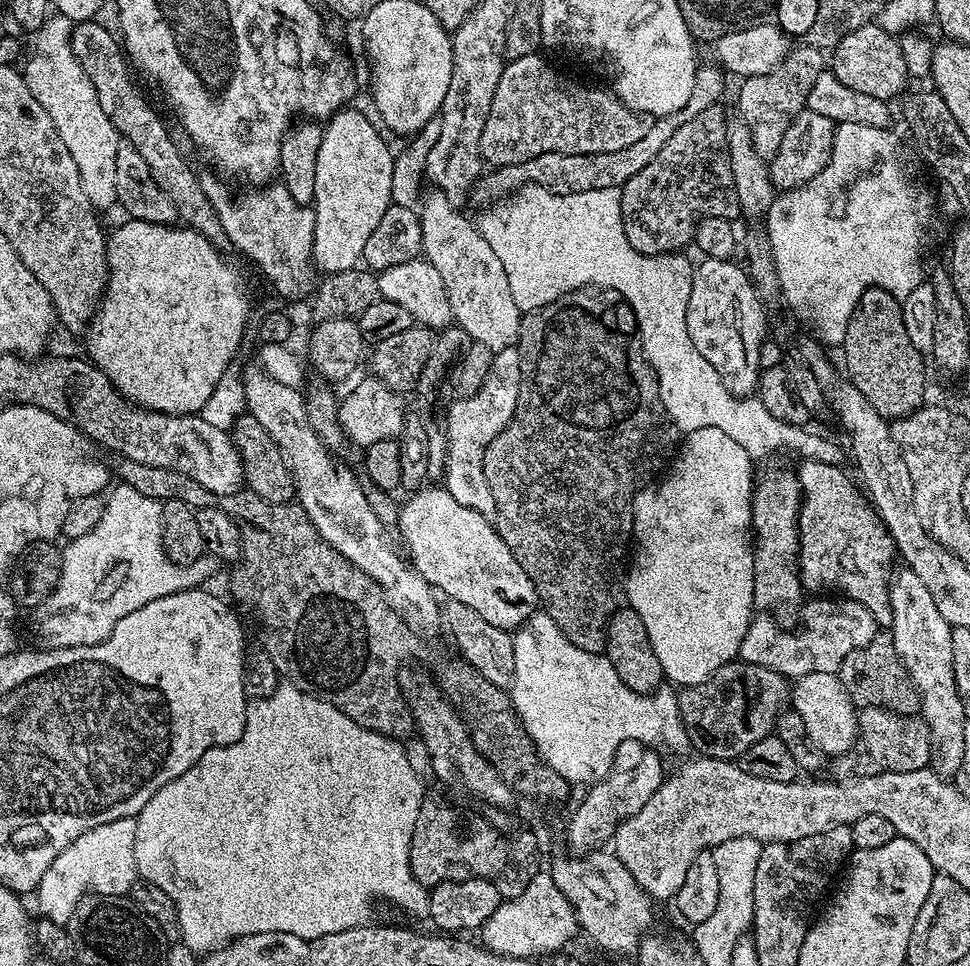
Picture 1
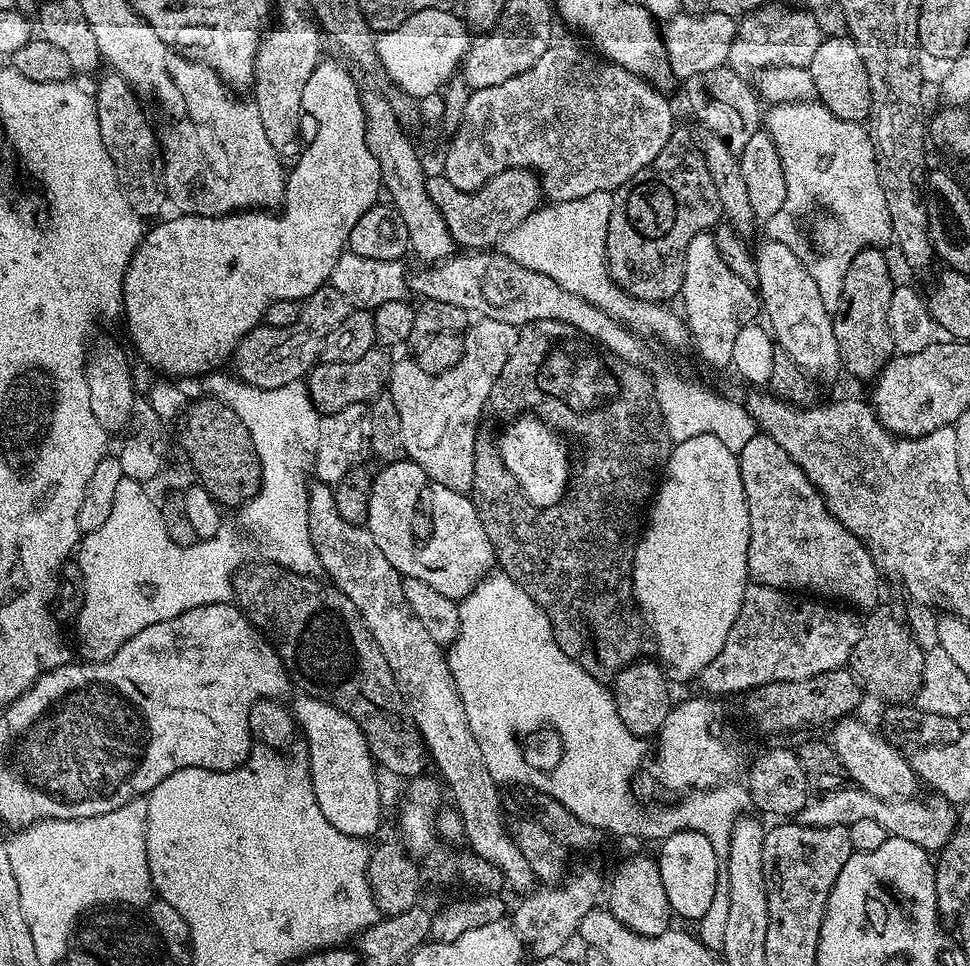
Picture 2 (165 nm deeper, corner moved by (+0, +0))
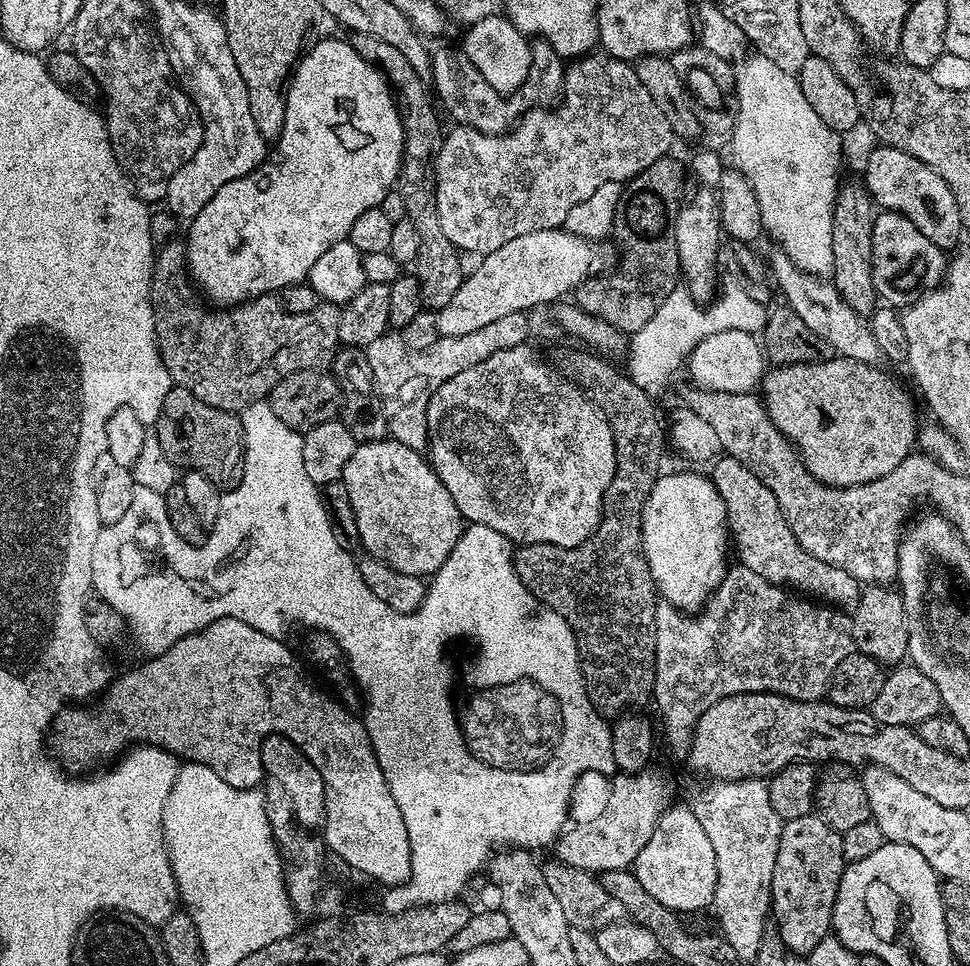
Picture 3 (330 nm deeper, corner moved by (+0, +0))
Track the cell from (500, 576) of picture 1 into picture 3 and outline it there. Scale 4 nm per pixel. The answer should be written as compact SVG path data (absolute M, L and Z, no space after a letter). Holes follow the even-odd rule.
M391 438L357 443L354 454L350 454L350 462L346 462L342 479L350 494L350 506L354 506L360 542L367 555L386 562L402 574L421 578L431 577L444 565L450 550L454 550L458 538L464 533L466 521L458 506L454 506L450 490L442 486L438 474L421 453Z

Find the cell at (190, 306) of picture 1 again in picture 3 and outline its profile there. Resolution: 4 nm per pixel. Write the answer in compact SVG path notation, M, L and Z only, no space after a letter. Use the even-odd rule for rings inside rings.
M347 39L320 40L314 44L301 55L287 85L284 98L284 125L274 141L276 149L273 152L271 149L265 160L250 174L234 182L226 182L226 186L222 186L222 190L218 190L218 194L214 194L214 198L210 198L210 202L206 202L206 206L202 206L200 213L192 217L187 225L187 228L189 227L188 240L186 239L188 275L193 285L213 305L244 304L256 296L276 294L282 288L289 288L291 284L305 283L310 274L310 266L314 266L314 262L318 262L318 258L322 258L322 254L326 254L330 246L334 246L339 240L348 239L348 231L350 226L354 226L354 218L366 214L366 210L381 207L385 203L383 200L387 198L388 191L391 188L393 191L397 183L400 163L404 157L404 131L400 121L400 109L388 80L374 65L366 62L362 54L358 54L358 50L354 50L354 46Z

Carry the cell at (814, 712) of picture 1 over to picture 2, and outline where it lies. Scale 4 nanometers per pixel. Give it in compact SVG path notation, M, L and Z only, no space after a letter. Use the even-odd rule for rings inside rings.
M857 718L835 721L836 728L830 735L830 743L837 758L842 762L847 779L853 785L883 800L903 800L917 795L918 777L909 757L904 756L892 744L887 744L872 728L867 728Z

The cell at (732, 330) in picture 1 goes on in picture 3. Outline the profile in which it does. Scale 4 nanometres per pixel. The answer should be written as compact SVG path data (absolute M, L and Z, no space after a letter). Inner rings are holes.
M703 186L695 189L692 197L687 197L676 219L676 249L680 259L680 270L686 287L694 299L704 302L717 291L718 261L722 243L722 225L720 222L720 202L717 193Z

